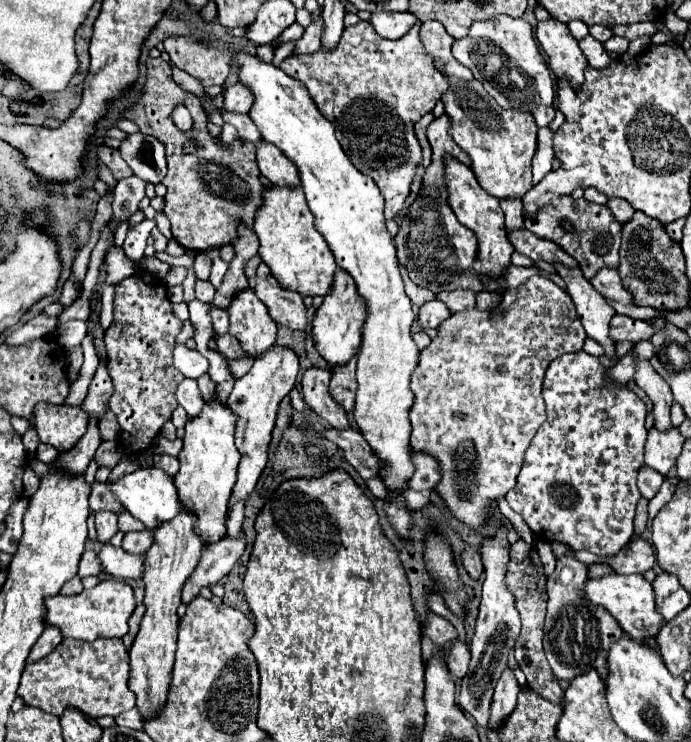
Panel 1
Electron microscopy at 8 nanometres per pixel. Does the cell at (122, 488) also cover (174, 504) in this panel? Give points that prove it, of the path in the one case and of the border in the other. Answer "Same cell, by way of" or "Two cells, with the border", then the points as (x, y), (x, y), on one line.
Same cell, by way of (133, 493), (152, 497)

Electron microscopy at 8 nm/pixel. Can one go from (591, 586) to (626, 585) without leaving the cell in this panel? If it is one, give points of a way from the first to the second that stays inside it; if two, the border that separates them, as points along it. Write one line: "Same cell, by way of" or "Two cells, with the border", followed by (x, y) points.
Same cell, by way of (609, 590)

